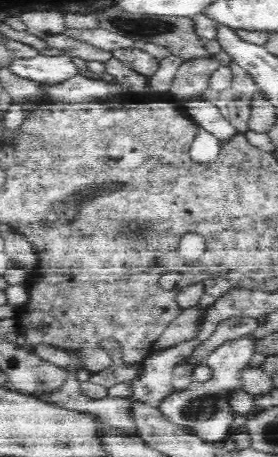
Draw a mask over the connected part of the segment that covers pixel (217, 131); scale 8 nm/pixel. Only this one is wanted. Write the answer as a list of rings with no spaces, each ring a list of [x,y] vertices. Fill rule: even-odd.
[[[199,97],[185,99],[186,117],[194,123],[202,124],[218,139],[228,138],[236,133],[230,123],[221,115],[220,109],[211,101]]]

